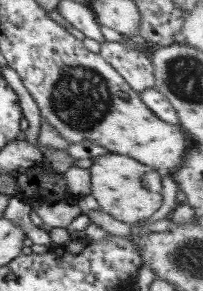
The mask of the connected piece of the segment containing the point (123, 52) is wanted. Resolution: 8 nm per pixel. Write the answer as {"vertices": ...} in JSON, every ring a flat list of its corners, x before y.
{"vertices":[[105,41,98,53,137,93,155,86,151,59,144,48,138,51,127,43]]}

